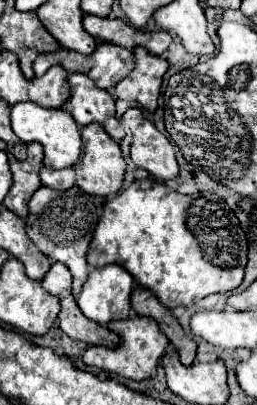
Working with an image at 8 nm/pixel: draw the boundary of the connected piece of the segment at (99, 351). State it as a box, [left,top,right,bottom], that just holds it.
[82,315,168,381]

